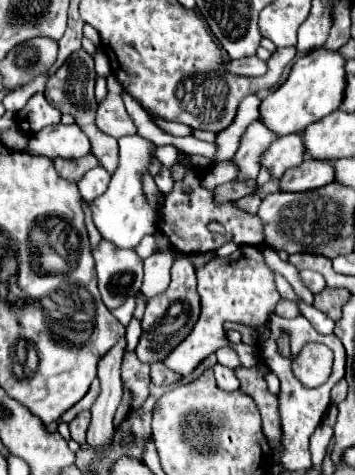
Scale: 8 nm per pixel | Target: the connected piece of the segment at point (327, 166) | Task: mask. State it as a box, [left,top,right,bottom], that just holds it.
[280,158,334,192]

